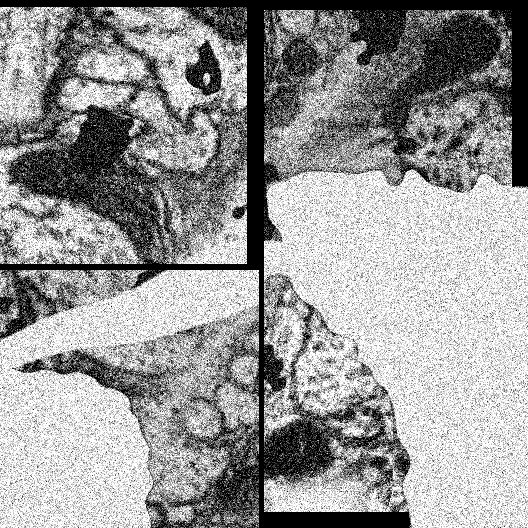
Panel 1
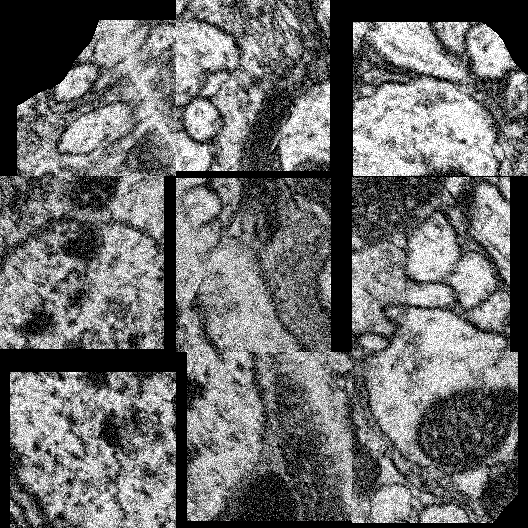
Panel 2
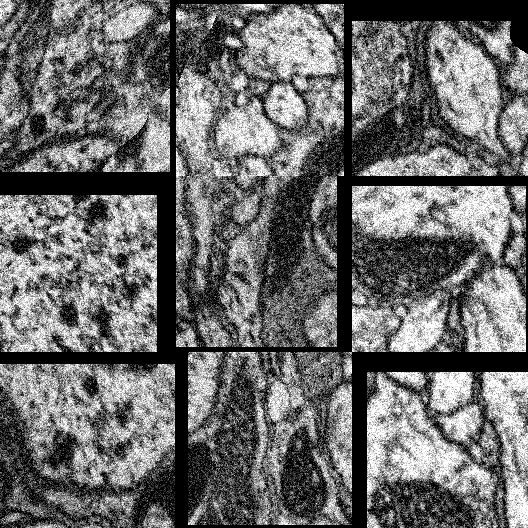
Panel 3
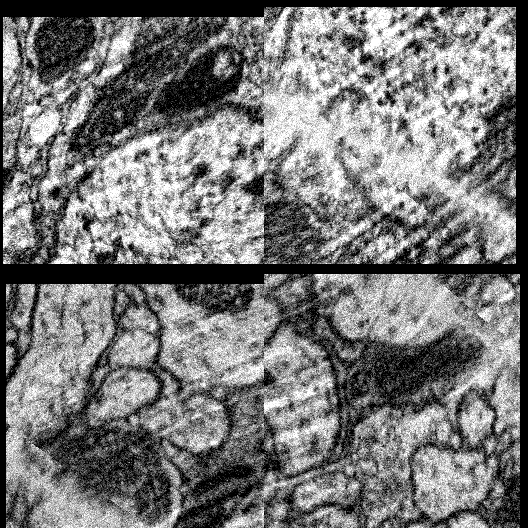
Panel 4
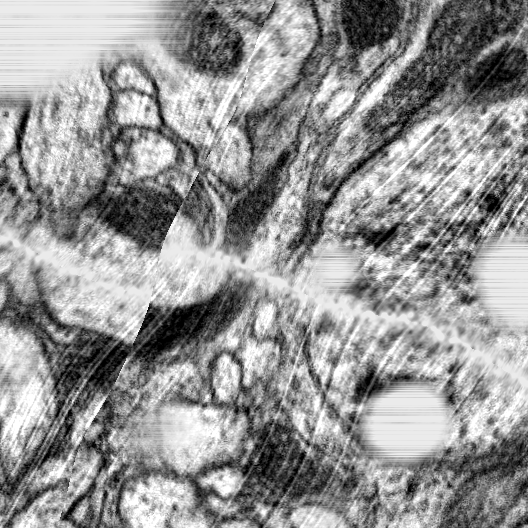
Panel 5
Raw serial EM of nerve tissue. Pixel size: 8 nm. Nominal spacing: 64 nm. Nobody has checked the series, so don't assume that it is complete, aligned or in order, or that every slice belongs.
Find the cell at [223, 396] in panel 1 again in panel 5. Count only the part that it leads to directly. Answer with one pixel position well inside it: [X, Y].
[265, 361]

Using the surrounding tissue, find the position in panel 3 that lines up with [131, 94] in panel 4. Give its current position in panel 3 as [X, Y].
[230, 457]

